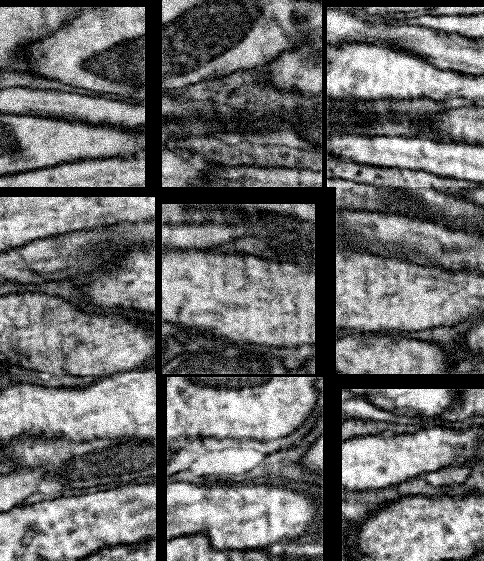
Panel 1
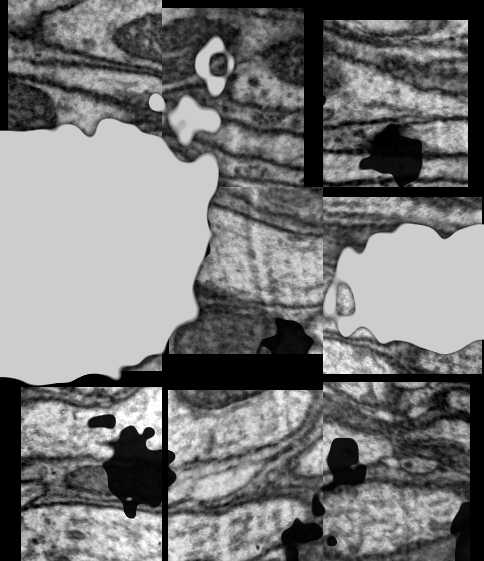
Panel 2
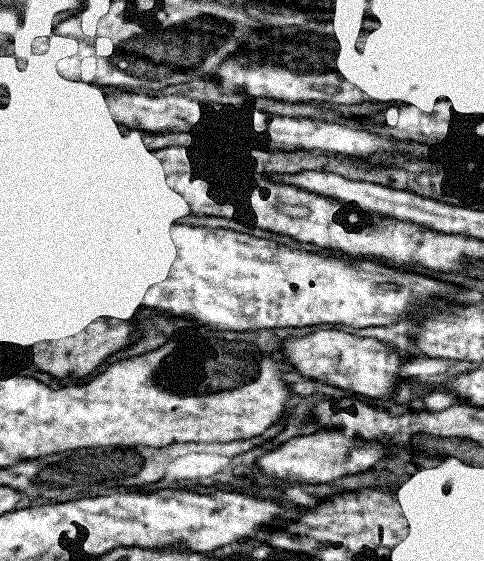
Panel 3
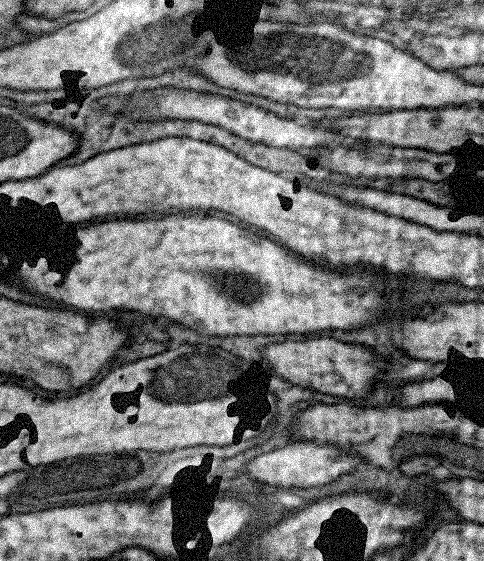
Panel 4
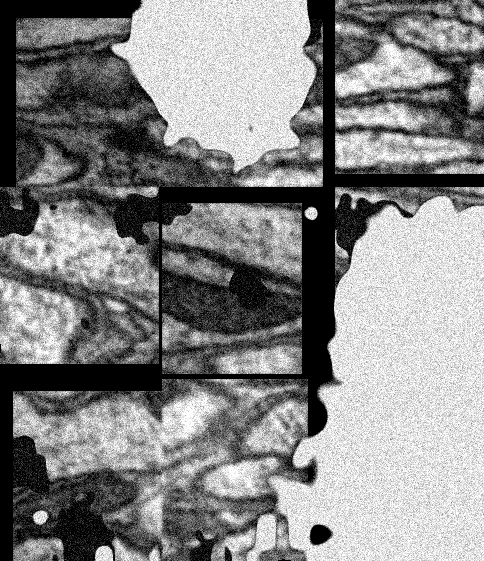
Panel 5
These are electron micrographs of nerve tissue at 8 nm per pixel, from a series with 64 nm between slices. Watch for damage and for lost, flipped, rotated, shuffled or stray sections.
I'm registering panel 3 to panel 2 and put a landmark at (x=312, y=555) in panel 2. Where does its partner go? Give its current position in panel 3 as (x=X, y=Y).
(x=295, y=555)

